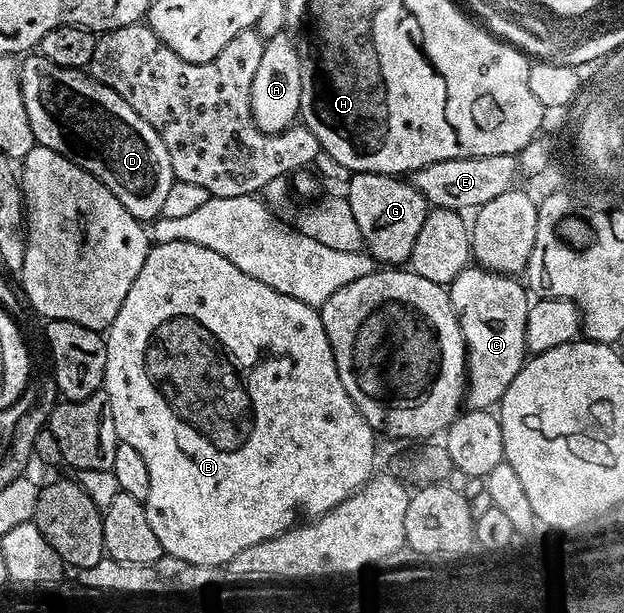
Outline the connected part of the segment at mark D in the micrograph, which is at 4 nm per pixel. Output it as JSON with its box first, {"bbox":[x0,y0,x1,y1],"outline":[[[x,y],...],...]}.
{"bbox":[17,54,175,222],"outline":[[[31,54],[27,61],[17,68],[19,73],[19,89],[21,98],[25,102],[25,114],[29,118],[29,126],[35,135],[35,143],[40,148],[48,148],[65,158],[69,158],[77,166],[81,166],[89,174],[93,174],[104,184],[110,192],[137,218],[140,222],[154,222],[163,215],[165,198],[169,194],[169,186],[175,184],[173,162],[169,158],[169,150],[165,150],[165,142],[109,86],[97,82],[86,71],[77,68],[62,68],[55,65],[40,54]]]}

